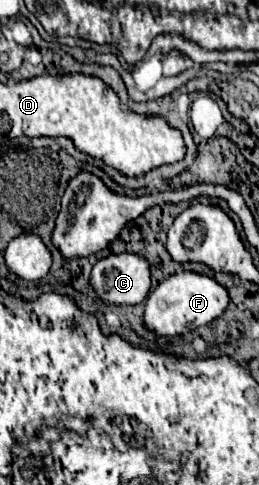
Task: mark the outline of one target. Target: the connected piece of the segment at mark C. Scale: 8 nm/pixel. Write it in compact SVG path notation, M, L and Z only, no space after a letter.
M132 252L110 254L94 264L92 286L104 302L140 304L150 292L150 262Z

